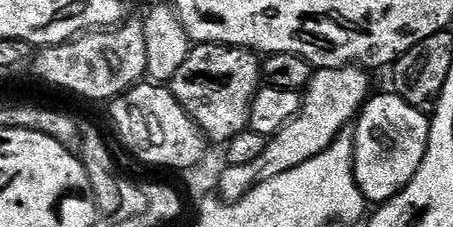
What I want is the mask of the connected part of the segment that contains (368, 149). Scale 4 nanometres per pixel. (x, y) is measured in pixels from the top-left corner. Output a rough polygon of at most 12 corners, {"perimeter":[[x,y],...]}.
{"perimeter":[[395,91],[354,122],[354,175],[368,203],[414,179],[429,114]]}

